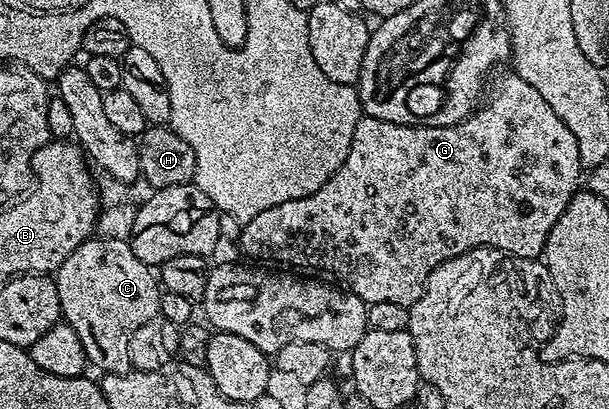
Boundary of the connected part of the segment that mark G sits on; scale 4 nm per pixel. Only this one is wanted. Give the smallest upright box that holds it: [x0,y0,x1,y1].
[241,72,583,308]

